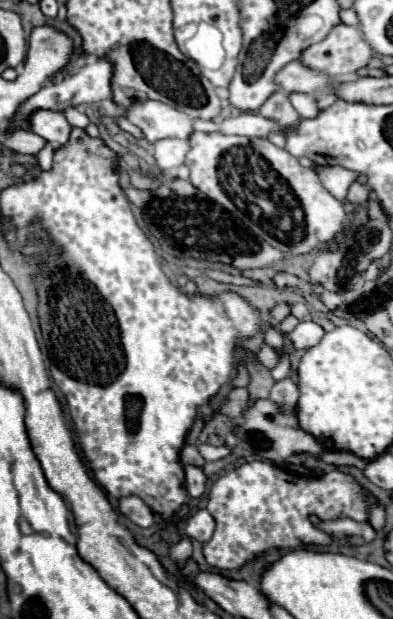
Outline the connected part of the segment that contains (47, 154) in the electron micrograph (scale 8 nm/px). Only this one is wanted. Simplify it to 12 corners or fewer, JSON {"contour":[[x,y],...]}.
{"contour":[[52,143],[42,147],[36,155],[40,169],[48,171],[52,167]]}

